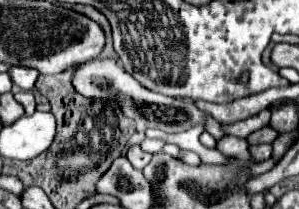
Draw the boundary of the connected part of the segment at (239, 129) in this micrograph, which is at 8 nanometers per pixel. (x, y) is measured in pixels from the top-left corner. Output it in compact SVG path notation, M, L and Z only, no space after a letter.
M268 109L262 110L259 114L249 117L233 124L223 124L224 132L229 136L246 138L251 133L267 126L270 122L271 113Z

